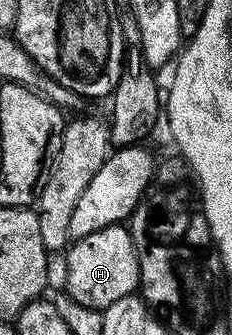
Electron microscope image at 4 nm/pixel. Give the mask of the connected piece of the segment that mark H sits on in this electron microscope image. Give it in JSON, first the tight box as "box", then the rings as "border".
{"box":[64,226,139,312],"border":[[[125,226],[105,227],[96,233],[88,233],[88,237],[75,239],[69,244],[65,255],[64,291],[74,301],[80,301],[80,305],[103,312],[108,305],[112,305],[112,301],[120,301],[120,297],[128,297],[139,290],[138,249],[134,236]]]}

